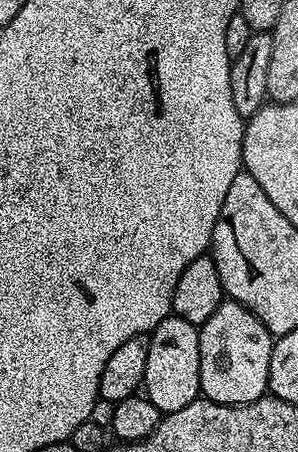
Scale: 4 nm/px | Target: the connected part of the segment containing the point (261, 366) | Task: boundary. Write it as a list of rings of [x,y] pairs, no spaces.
[[[225,300],[199,327],[200,393],[218,404],[250,404],[265,397],[274,335],[242,304]]]

